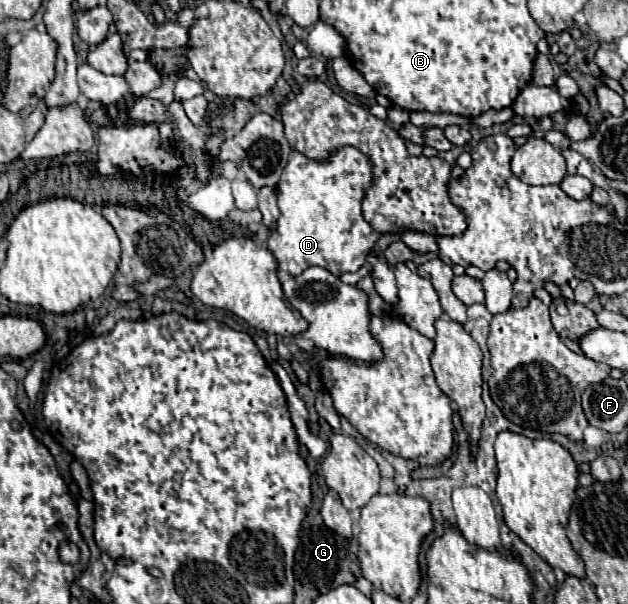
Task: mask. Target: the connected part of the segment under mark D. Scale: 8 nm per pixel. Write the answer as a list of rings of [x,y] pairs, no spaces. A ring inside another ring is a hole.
[[[352,146],[338,150],[334,158],[326,162],[312,162],[310,158],[294,150],[276,186],[278,208],[282,214],[276,222],[276,228],[268,236],[268,250],[276,256],[280,270],[298,276],[310,266],[322,266],[330,270],[334,276],[340,276],[344,272],[356,272],[360,266],[364,266],[366,252],[374,248],[376,238],[380,236],[376,230],[372,230],[372,226],[368,226],[360,208],[366,188],[370,186],[370,180],[372,180],[372,164],[368,162],[368,156],[364,156],[360,150]]]

